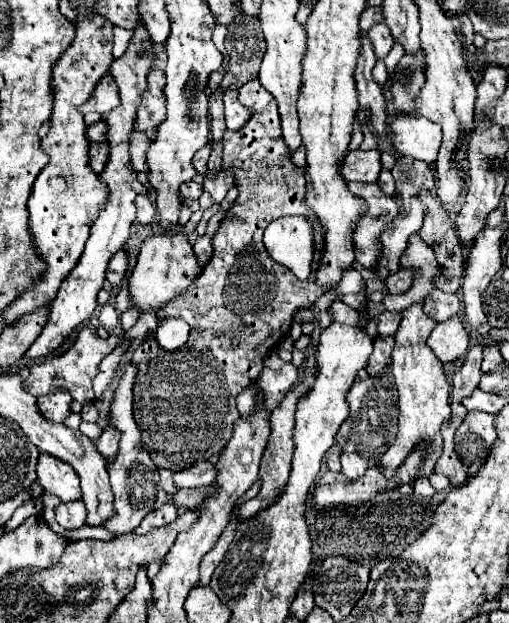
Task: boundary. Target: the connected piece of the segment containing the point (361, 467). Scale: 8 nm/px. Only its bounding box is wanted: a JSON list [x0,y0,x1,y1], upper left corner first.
[340,452,370,480]

